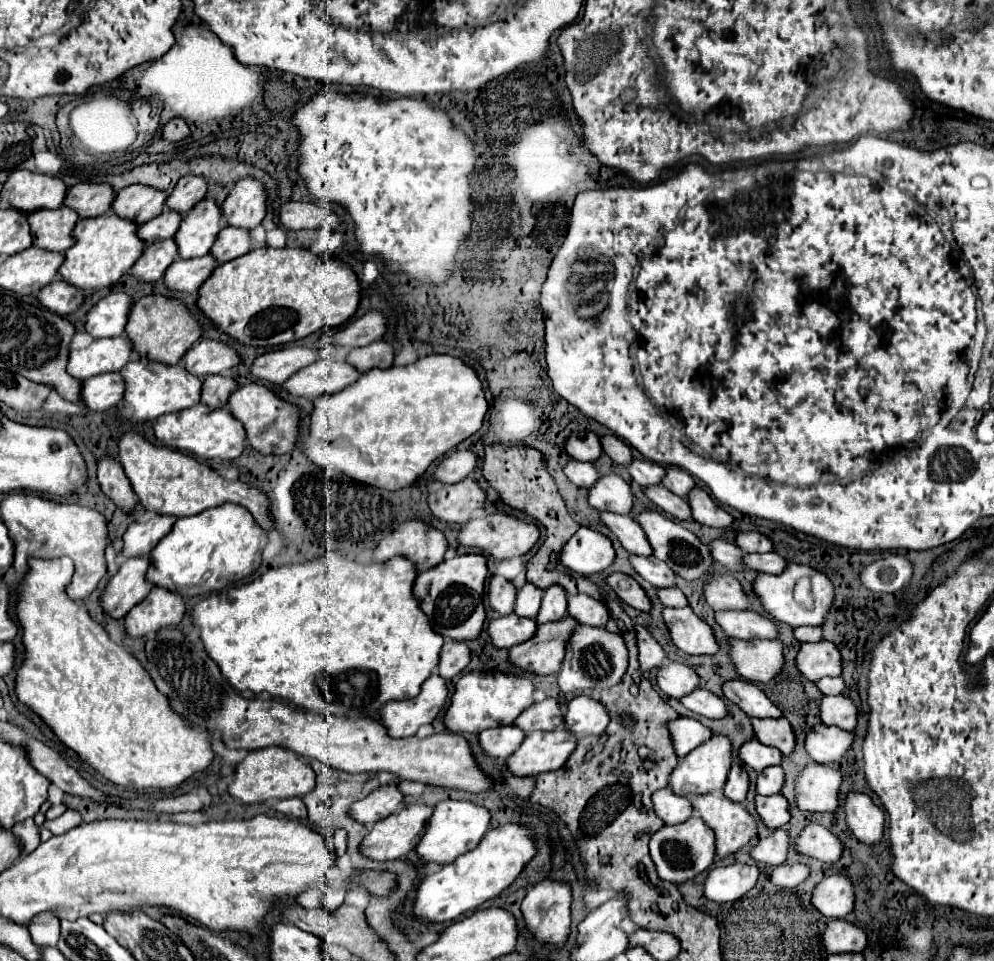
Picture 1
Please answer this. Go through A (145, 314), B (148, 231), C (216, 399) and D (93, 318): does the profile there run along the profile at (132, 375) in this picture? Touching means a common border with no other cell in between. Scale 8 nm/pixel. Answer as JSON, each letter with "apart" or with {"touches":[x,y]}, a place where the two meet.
{"A":{"touches":[156,360]},"B":"apart","C":{"touches":[201,389]},"D":"apart"}

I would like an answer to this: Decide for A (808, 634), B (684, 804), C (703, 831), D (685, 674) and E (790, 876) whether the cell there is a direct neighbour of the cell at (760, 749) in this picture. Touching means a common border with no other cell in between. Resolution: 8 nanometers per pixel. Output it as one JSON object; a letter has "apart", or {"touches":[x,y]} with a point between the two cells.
{"A":"apart","B":"apart","C":"apart","D":"apart","E":"apart"}

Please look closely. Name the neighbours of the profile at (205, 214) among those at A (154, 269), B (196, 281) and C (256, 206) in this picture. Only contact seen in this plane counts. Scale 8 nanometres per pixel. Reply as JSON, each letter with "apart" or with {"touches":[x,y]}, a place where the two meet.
{"A":{"touches":[177,246]},"B":{"touches":[194,257]},"C":{"touches":[223,214]}}

